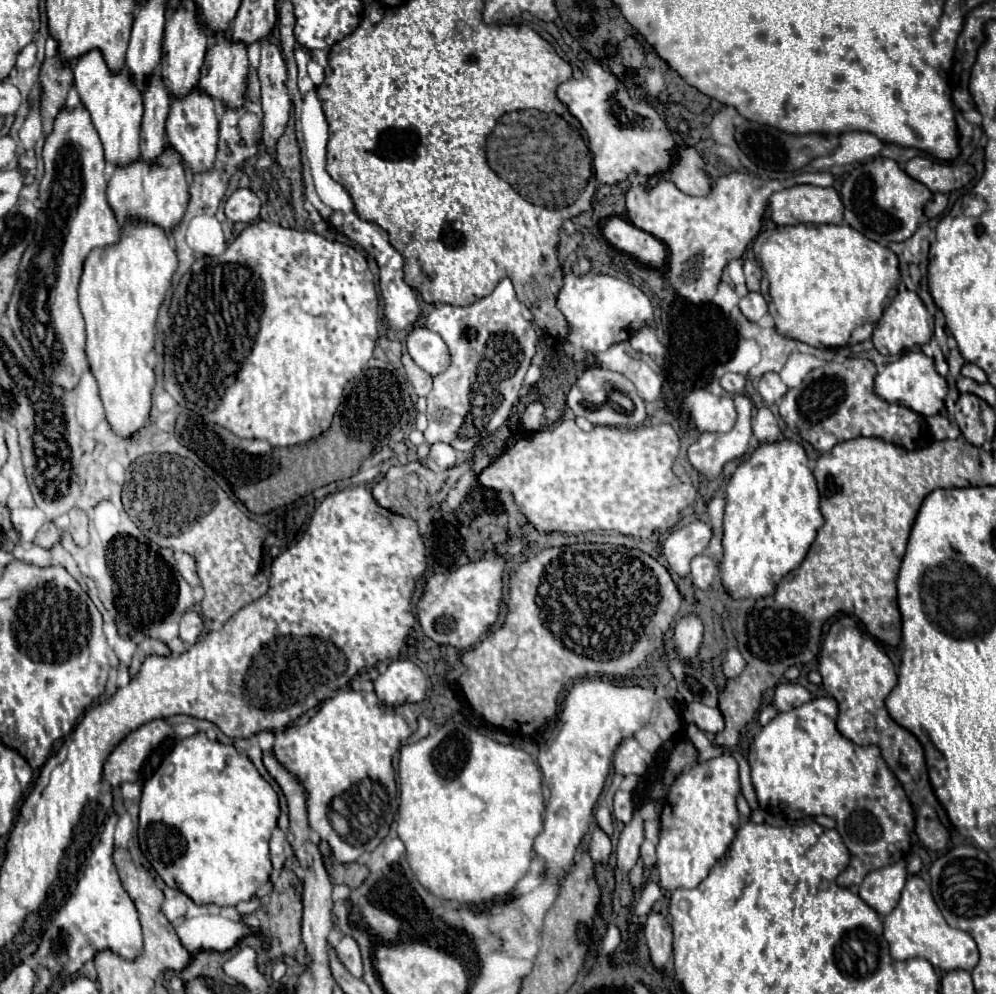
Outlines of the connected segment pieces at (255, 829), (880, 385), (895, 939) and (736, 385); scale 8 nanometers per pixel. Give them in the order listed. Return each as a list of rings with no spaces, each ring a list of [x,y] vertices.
[[[197,732],[179,740],[159,770],[143,784],[137,838],[141,852],[169,888],[181,890],[195,904],[237,906],[251,900],[255,890],[269,880],[269,836],[277,826],[277,816],[277,792],[263,780],[253,762],[233,744],[221,744],[209,740],[205,732]]]
[[[909,350],[905,352],[899,360],[889,362],[875,378],[875,392],[885,398],[887,402],[899,402],[905,404],[907,408],[915,410],[917,414],[923,414],[925,418],[941,414],[945,410],[945,402],[947,402],[947,392],[949,392],[949,384],[947,384],[947,376],[941,376],[935,370],[935,362],[933,358],[925,356],[921,350]]]
[[[909,876],[905,888],[901,892],[899,904],[893,908],[891,914],[883,916],[883,936],[889,942],[889,952],[893,960],[907,960],[907,958],[925,958],[939,970],[967,970],[971,972],[979,962],[979,952],[975,940],[957,928],[951,928],[941,910],[937,908],[927,882],[921,876]]]
[[[727,372],[727,374],[721,378],[721,386],[723,386],[727,392],[731,392],[731,394],[743,392],[745,382],[747,382],[747,378],[745,378],[743,374],[735,374],[735,372]]]

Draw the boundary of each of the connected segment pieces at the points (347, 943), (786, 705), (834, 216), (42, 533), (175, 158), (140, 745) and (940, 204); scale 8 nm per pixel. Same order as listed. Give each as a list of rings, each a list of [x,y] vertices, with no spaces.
[[[345,936],[337,946],[335,952],[341,960],[341,964],[355,976],[361,978],[363,976],[363,966],[361,966],[361,954],[359,954],[359,946],[351,936]]]
[[[779,684],[775,688],[775,698],[773,698],[773,706],[777,712],[787,712],[787,710],[793,710],[805,702],[811,700],[811,694],[799,686],[799,684]]]
[[[797,184],[769,198],[775,224],[841,224],[843,204],[835,188]]]
[[[45,522],[43,528],[35,536],[35,544],[43,546],[43,548],[51,548],[57,542],[59,542],[59,530],[57,530],[57,526],[53,522]]]
[[[167,146],[155,162],[139,158],[127,166],[115,166],[107,186],[107,200],[115,210],[115,216],[121,226],[129,216],[137,216],[159,224],[165,232],[171,232],[171,228],[179,224],[189,204],[189,180],[179,152],[173,146]]]
[[[151,720],[141,728],[129,732],[109,754],[103,766],[103,780],[113,788],[121,786],[123,782],[135,782],[147,754],[171,734],[171,726],[163,720]]]
[[[933,194],[933,198],[927,202],[927,206],[925,206],[925,216],[927,218],[937,218],[937,216],[941,216],[943,212],[945,212],[945,208],[947,208],[947,196],[945,194]]]

